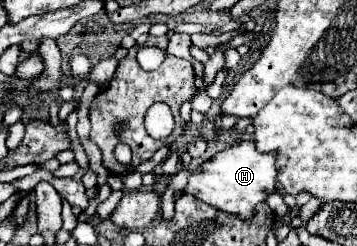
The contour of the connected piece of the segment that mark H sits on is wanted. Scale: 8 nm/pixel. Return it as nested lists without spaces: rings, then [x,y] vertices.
[[[239,142],[231,148],[217,152],[211,160],[203,162],[201,172],[189,176],[189,182],[183,192],[203,200],[205,204],[211,204],[221,212],[235,214],[247,220],[255,214],[255,206],[267,200],[271,192],[275,192],[275,178],[277,178],[275,156],[257,152],[255,142]]]

